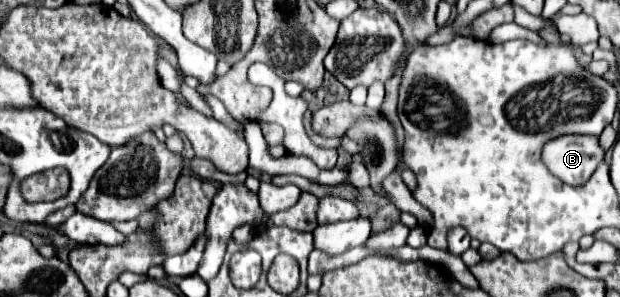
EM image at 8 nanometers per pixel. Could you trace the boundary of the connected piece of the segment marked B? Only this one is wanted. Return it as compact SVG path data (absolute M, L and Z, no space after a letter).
M560 135L542 147L542 163L568 185L584 185L604 161L604 149L594 135Z

